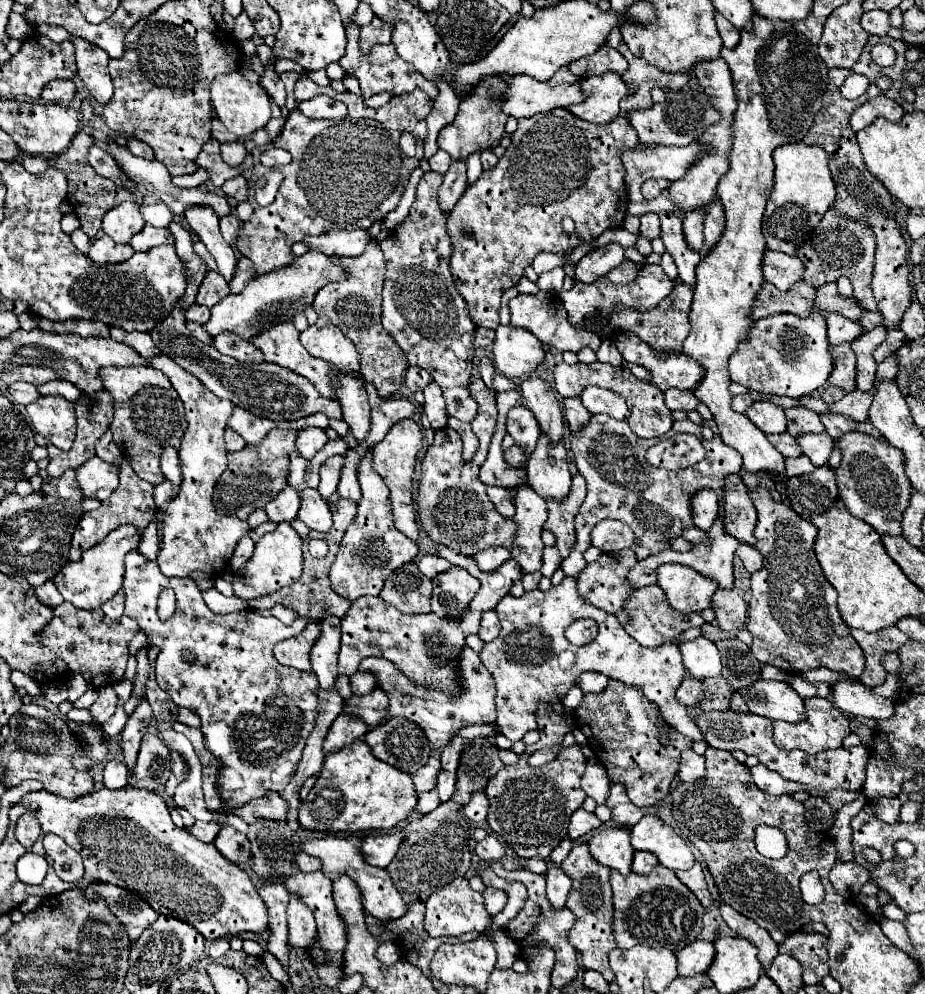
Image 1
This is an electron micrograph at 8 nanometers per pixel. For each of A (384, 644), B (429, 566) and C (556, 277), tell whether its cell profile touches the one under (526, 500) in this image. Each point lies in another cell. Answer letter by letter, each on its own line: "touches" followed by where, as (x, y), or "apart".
A: touches (519, 564)
B: apart
C: apart

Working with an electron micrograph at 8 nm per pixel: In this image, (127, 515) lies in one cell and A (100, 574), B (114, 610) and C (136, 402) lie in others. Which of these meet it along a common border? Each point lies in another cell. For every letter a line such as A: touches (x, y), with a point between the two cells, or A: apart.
A: touches (105, 538)
B: apart
C: touches (128, 461)

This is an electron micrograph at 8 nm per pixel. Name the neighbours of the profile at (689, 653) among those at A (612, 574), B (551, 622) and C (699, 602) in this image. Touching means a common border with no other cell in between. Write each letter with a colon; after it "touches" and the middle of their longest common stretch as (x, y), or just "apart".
A: apart
B: touches (682, 658)
C: apart

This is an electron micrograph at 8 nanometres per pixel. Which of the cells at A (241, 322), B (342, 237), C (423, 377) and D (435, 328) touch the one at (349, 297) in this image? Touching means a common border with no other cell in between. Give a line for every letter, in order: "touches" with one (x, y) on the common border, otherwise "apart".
A: touches (332, 281)
B: touches (358, 255)
C: touches (404, 375)
D: touches (380, 310)

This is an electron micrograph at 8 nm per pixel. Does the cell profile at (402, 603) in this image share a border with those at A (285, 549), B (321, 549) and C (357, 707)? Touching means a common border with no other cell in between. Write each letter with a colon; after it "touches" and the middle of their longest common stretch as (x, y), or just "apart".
A: apart
B: apart
C: apart

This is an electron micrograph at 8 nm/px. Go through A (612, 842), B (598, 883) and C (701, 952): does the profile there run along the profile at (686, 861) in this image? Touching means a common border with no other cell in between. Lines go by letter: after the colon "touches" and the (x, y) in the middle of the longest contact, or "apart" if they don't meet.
A: touches (630, 840)
B: apart
C: apart

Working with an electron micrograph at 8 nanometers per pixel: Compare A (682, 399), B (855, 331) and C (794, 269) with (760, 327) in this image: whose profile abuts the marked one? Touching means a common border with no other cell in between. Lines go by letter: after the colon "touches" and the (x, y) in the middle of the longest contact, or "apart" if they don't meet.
A: apart
B: touches (826, 330)
C: apart

